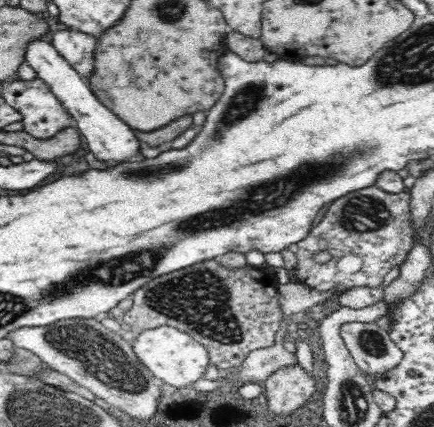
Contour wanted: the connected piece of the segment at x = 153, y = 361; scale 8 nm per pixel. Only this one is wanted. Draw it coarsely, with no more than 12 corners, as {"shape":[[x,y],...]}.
{"shape":[[172,326],[131,345],[159,384],[189,387],[210,365],[205,347]]}

